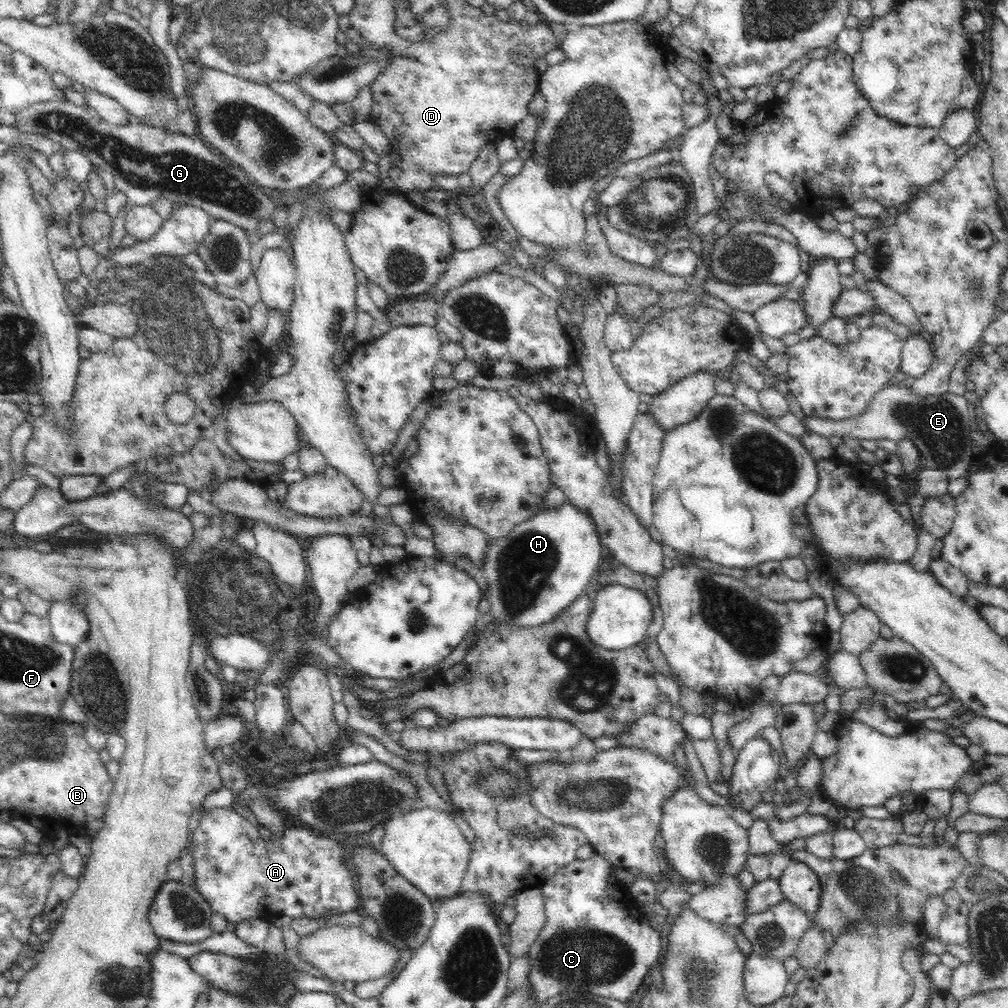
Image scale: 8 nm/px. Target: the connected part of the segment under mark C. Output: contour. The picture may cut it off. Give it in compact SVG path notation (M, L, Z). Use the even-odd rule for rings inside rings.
M594 853L587 860L575 860L545 880L541 891L546 921L538 937L528 948L530 972L526 989L532 991L536 1006L564 991L590 992L625 1003L644 987L648 968L658 962L662 952L661 935L650 928L645 908L631 895L629 888L616 879L616 868Z

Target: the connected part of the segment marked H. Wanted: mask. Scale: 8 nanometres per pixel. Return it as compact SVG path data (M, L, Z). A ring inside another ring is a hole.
M568 499L558 507L552 507L548 509L542 509L540 512L531 516L530 519L516 525L507 537L496 539L495 541L489 541L487 546L487 554L483 562L483 575L485 576L486 583L488 583L488 594L490 594L490 613L494 614L494 621L505 622L506 624L515 624L520 628L526 628L526 626L538 626L538 624L546 624L558 616L558 612L562 612L564 608L568 608L568 604L572 604L572 601L576 600L577 596L580 596L581 592L588 585L593 577L599 577L598 563L602 558L602 543L597 531L597 524L595 520L589 516L585 510L581 510L575 504L572 504Z

